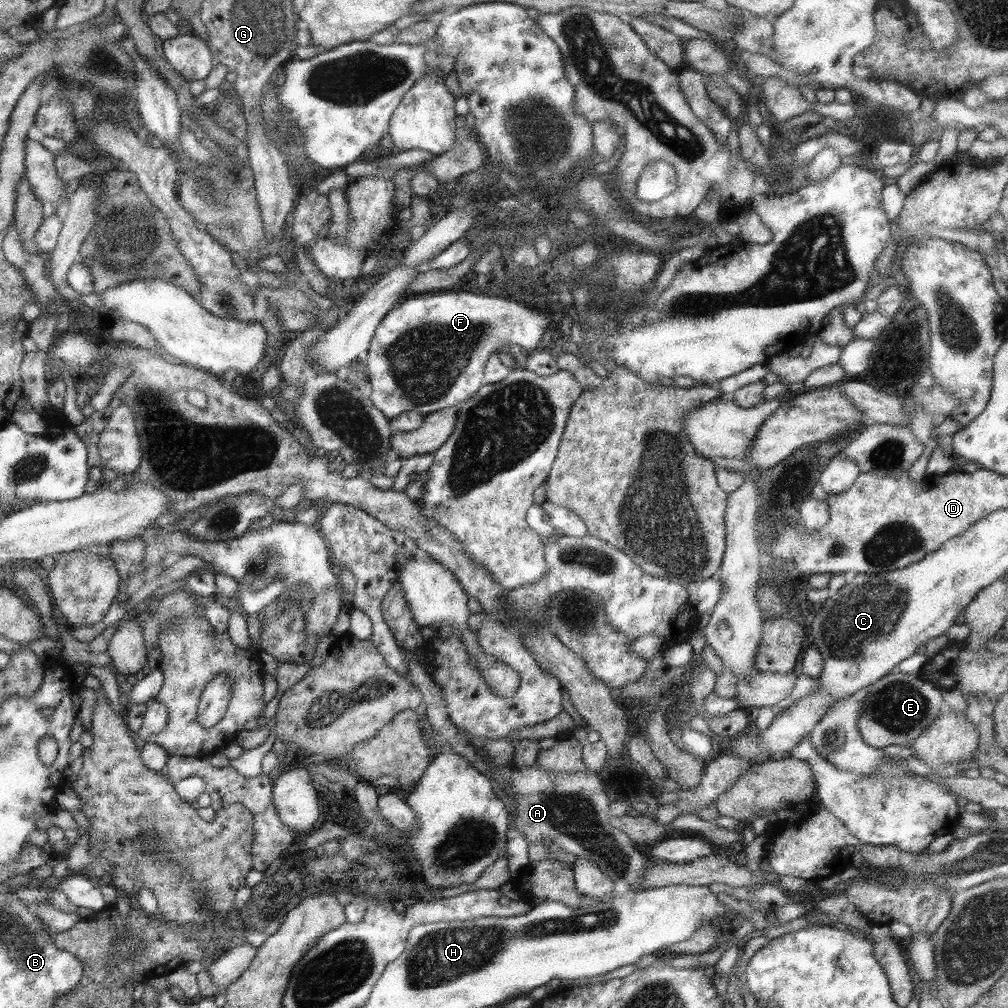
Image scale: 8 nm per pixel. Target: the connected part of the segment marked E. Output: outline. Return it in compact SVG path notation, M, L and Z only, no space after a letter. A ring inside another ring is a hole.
M887 673L875 684L871 684L863 701L863 709L857 723L859 734L865 744L871 748L882 749L884 746L909 746L920 732L923 732L945 707L941 698L941 689L931 684L924 675L906 675ZM875 694L875 706L873 696Z

